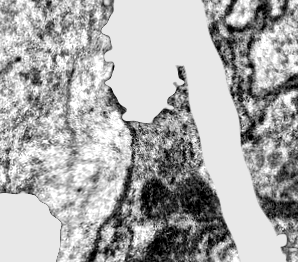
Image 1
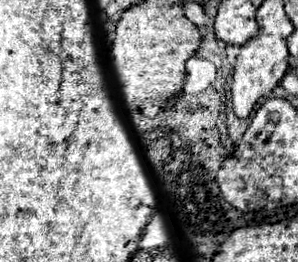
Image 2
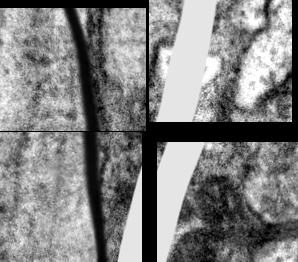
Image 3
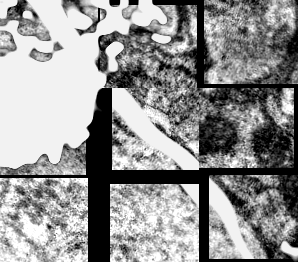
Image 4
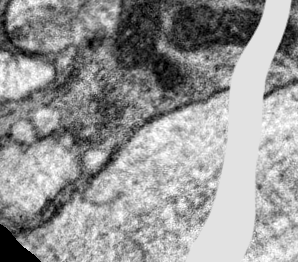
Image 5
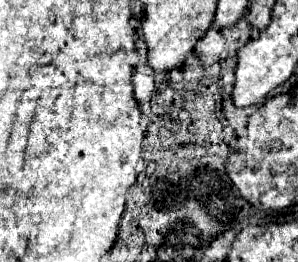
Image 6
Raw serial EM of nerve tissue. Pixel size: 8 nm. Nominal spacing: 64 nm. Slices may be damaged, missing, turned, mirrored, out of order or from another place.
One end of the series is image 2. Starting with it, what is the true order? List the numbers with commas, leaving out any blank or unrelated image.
2, 3, 5, 6, 1, 4

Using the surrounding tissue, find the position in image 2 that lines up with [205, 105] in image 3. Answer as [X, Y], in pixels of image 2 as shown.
[201, 109]

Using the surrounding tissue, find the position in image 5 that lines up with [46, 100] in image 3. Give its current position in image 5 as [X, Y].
[171, 225]

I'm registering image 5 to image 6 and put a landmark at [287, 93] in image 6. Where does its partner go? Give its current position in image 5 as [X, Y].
[10, 42]

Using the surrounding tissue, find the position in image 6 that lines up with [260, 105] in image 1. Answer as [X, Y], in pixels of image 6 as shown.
[239, 114]

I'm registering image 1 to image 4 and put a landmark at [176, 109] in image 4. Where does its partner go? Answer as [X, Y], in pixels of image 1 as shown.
[155, 142]

